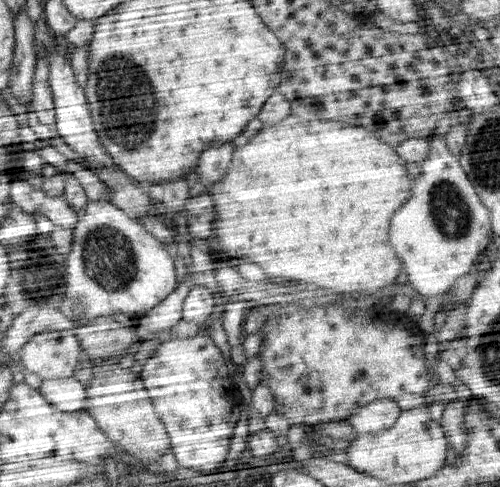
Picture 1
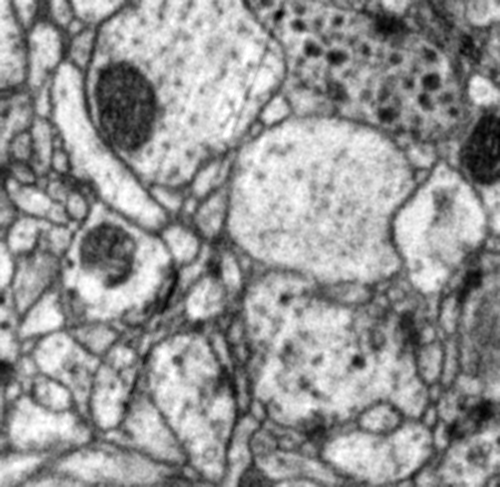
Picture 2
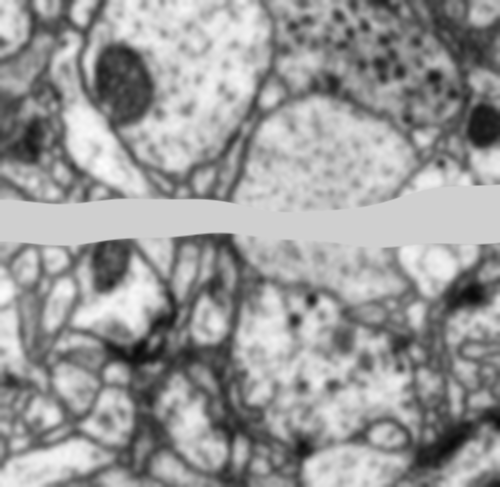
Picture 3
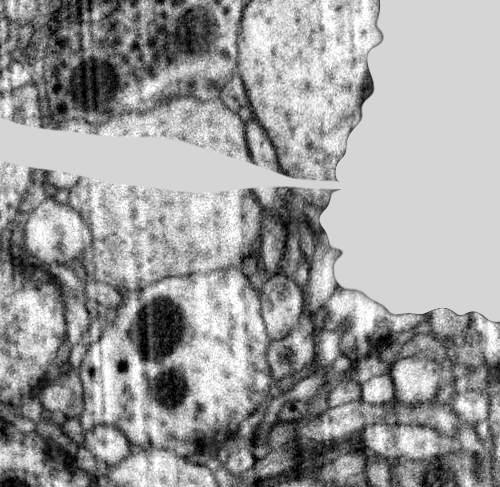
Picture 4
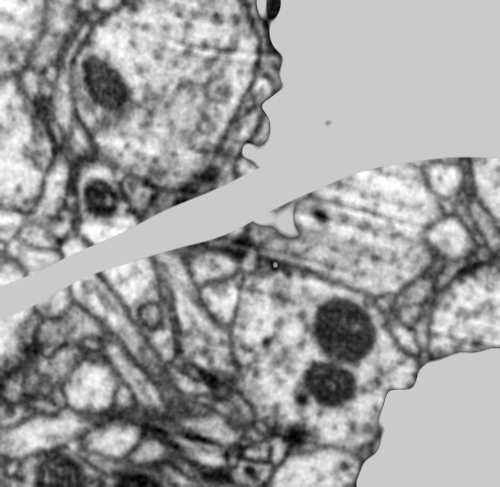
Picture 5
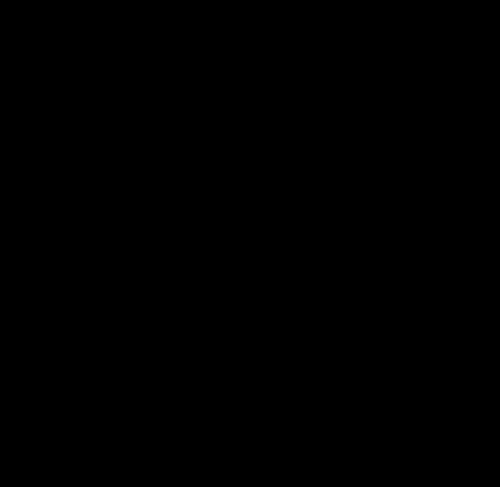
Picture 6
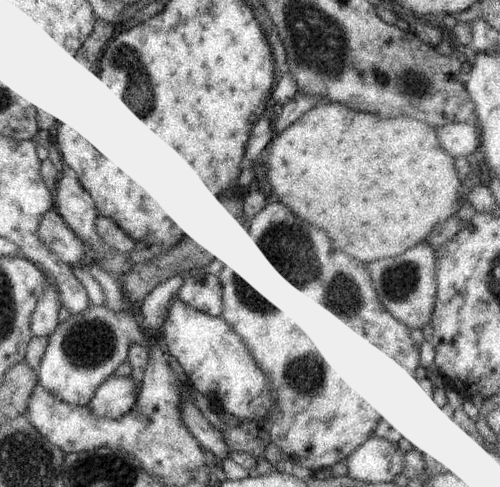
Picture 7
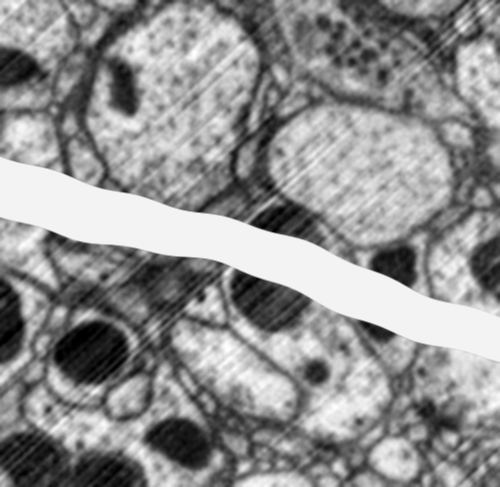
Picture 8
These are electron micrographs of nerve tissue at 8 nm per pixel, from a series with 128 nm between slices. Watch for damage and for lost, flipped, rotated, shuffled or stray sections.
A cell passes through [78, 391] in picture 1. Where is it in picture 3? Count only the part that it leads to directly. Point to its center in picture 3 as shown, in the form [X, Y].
[45, 414]

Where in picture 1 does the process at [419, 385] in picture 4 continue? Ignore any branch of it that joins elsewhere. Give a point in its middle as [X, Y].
[52, 355]

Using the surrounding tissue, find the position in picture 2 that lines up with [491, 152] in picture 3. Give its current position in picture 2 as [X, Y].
[492, 174]

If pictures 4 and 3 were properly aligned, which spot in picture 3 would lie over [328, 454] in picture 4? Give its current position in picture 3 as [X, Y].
[169, 468]

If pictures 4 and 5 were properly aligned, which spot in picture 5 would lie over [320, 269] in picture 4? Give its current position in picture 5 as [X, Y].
[179, 267]

